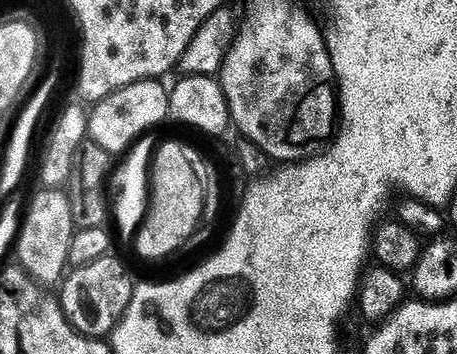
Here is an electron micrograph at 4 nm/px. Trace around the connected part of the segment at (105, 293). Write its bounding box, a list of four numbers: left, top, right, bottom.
[61,254,137,338]

